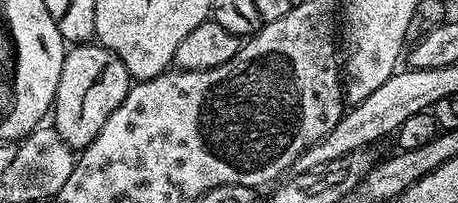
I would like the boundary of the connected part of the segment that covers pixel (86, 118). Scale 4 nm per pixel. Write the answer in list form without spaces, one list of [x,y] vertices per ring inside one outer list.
[[[99,42],[69,46],[64,53],[62,77],[58,77],[56,102],[50,112],[51,122],[62,141],[73,149],[88,147],[90,141],[98,137],[102,125],[106,125],[106,117],[122,105],[133,82],[126,65],[122,65],[120,58],[110,49],[101,47]]]

